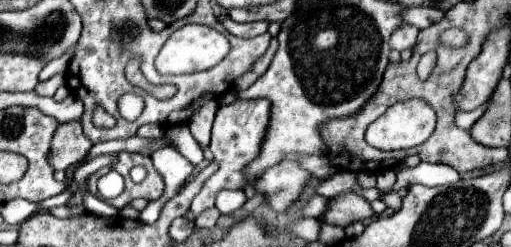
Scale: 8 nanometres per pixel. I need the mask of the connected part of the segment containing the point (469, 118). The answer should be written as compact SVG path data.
M478 107L476 111L470 111L470 113L458 113L458 115L456 115L456 125L458 125L460 129L466 129L466 131L468 131L468 127L472 127L472 123L474 123L482 113L484 113L484 107Z

